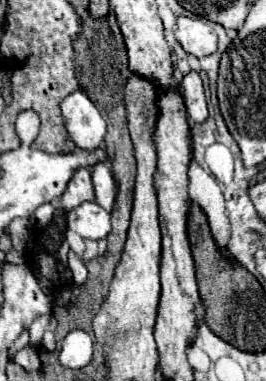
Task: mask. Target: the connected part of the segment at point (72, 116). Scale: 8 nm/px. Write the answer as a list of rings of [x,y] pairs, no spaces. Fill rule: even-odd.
[[[83,90],[71,92],[63,100],[61,112],[77,148],[97,148],[103,142],[107,124]]]

